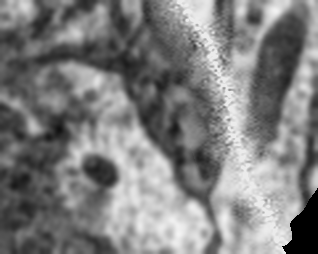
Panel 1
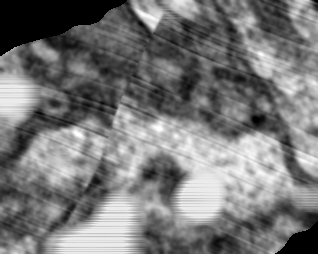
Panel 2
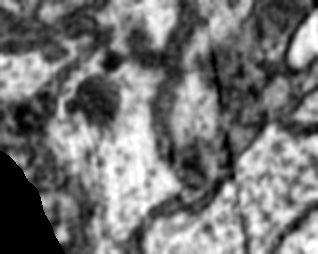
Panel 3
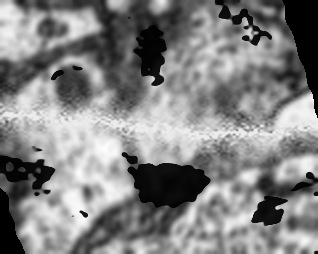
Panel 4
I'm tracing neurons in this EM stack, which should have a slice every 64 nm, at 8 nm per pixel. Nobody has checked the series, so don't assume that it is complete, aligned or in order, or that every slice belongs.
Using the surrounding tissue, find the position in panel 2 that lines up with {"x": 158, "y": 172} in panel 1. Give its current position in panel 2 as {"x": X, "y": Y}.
{"x": 199, "y": 133}

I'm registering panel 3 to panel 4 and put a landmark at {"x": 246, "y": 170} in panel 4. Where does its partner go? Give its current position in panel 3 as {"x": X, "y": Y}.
{"x": 273, "y": 125}

